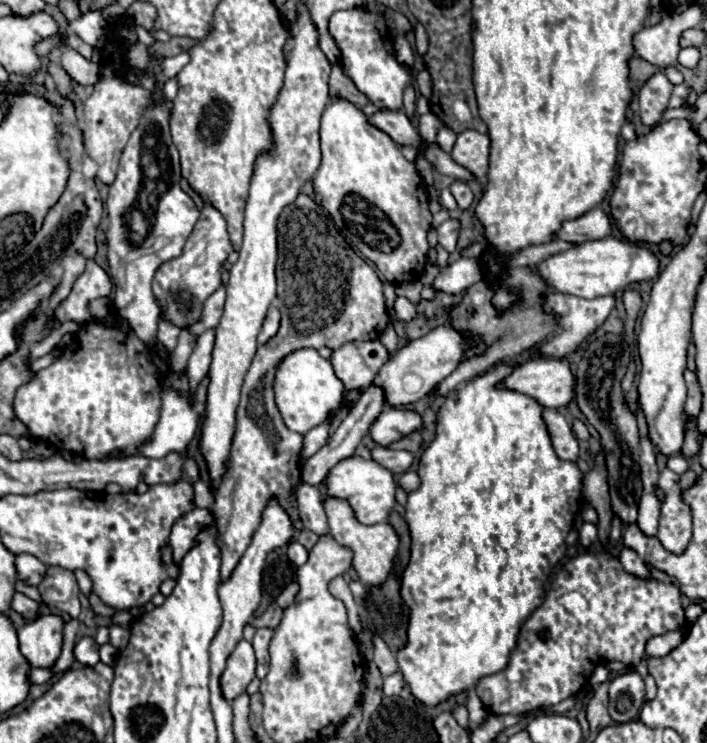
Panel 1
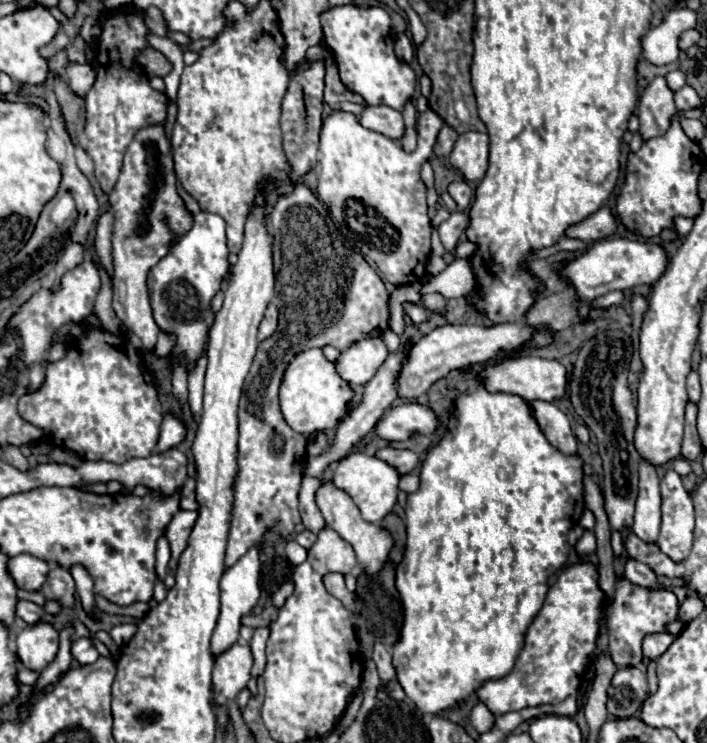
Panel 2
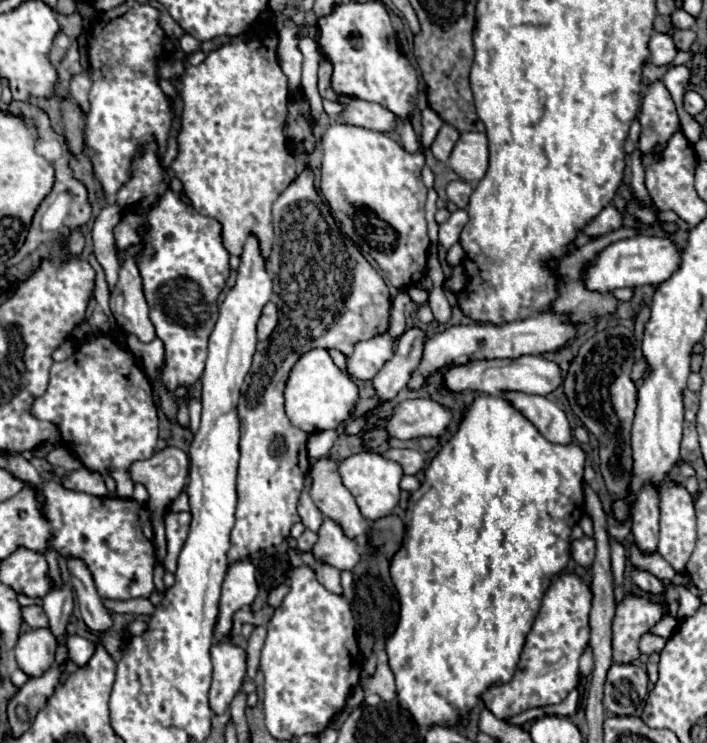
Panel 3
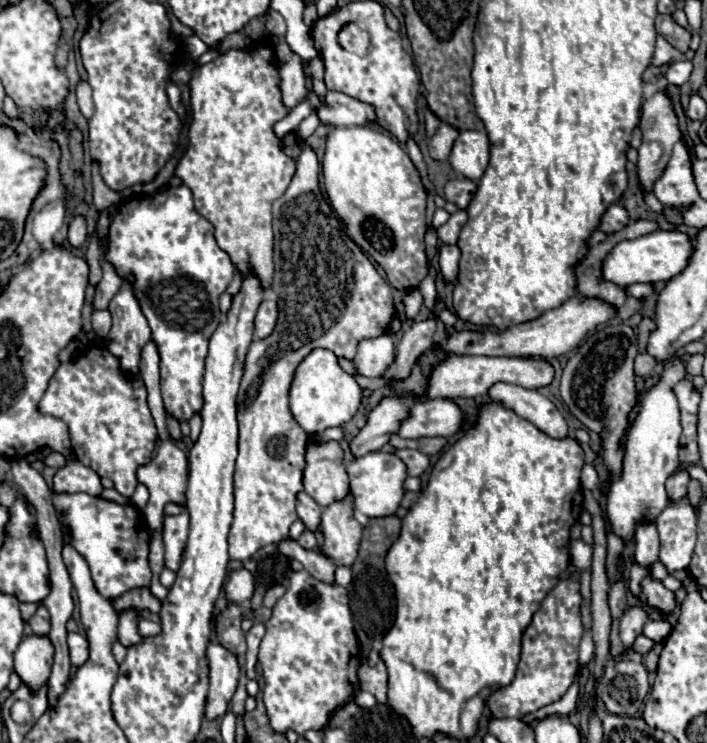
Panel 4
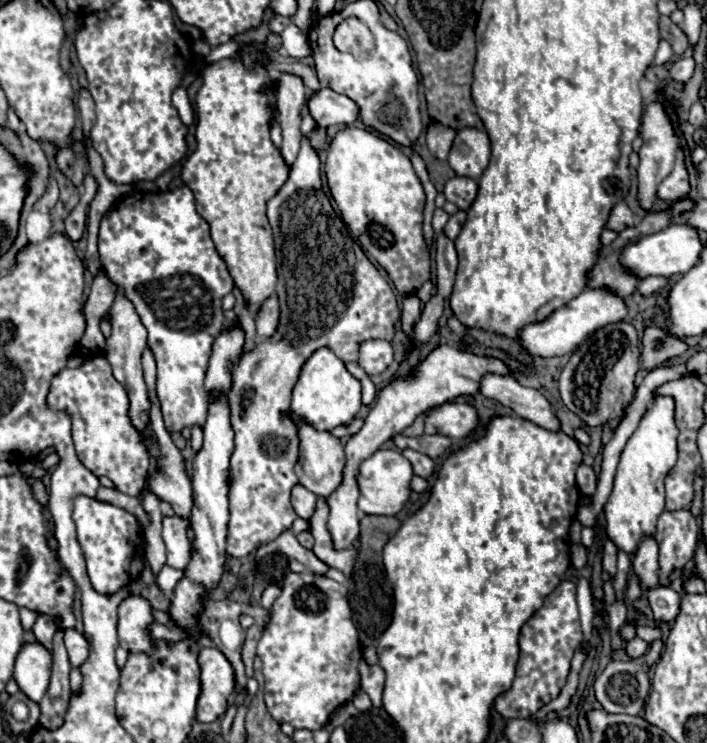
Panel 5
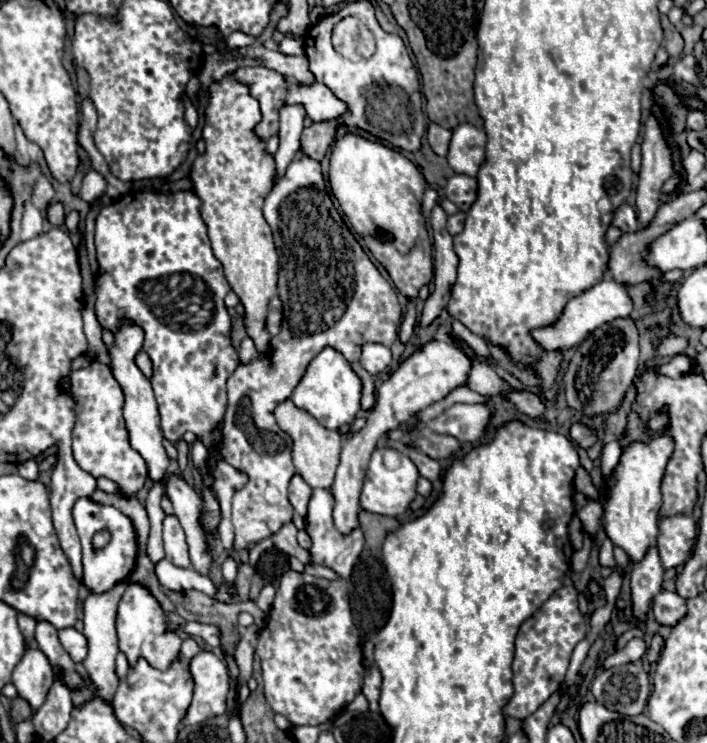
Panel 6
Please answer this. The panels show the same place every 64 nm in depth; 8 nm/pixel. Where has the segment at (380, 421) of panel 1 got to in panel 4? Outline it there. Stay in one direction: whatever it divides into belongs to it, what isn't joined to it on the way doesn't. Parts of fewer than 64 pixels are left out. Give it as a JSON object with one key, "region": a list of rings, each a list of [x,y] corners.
{"region":[[[444,398],[414,402],[408,410],[408,418],[398,428],[400,438],[422,438],[422,436],[444,436],[450,438],[462,424],[462,410]]]}

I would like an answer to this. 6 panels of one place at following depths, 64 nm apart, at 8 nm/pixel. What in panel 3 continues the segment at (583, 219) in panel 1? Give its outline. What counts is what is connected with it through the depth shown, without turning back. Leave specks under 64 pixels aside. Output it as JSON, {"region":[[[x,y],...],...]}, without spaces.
{"region":[[[606,206],[592,222],[588,222],[582,230],[582,234],[586,236],[602,236],[602,234],[608,234],[612,230],[618,230],[622,226],[622,216],[620,212],[614,208],[614,206]]]}

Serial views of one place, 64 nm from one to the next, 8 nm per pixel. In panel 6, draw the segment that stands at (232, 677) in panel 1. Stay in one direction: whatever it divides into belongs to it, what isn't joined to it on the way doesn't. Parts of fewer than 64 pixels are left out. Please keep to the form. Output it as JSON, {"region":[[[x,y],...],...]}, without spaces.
{"region":[[[200,650],[190,660],[190,668],[196,688],[184,724],[200,724],[224,714],[230,690],[230,674],[224,658],[210,650]]]}

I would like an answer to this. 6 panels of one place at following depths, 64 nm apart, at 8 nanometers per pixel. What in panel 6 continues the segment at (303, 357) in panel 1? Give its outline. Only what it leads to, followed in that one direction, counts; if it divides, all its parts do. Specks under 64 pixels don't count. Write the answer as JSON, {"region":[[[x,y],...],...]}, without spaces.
{"region":[[[324,348],[308,364],[300,384],[292,394],[292,402],[298,408],[306,410],[310,416],[314,416],[324,428],[338,430],[342,426],[348,426],[356,418],[356,412],[360,410],[360,392],[360,378],[354,374],[344,356],[340,356],[334,348]]]}

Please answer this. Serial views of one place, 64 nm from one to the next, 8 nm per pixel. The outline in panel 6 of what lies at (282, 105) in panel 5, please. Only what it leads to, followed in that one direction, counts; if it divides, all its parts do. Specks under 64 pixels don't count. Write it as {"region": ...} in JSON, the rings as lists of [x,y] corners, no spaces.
{"region":[[[284,104],[280,108],[280,148],[274,154],[276,166],[280,176],[286,172],[288,164],[300,152],[300,136],[302,136],[302,122],[304,122],[304,108],[302,104]]]}

